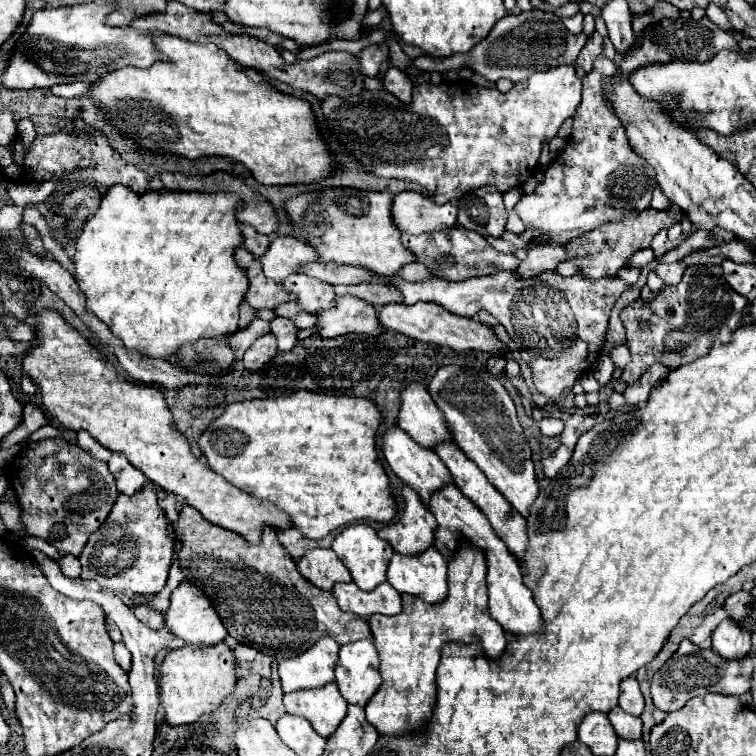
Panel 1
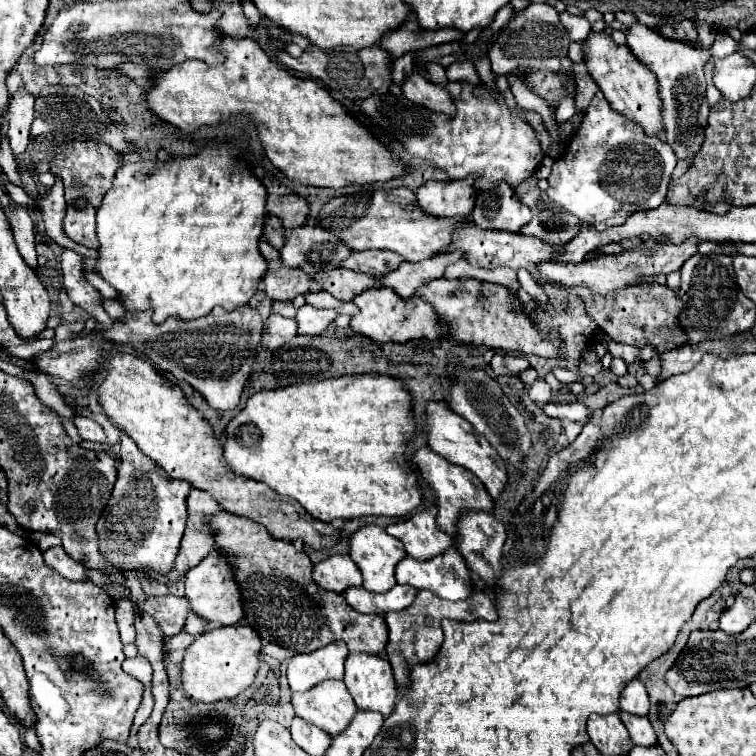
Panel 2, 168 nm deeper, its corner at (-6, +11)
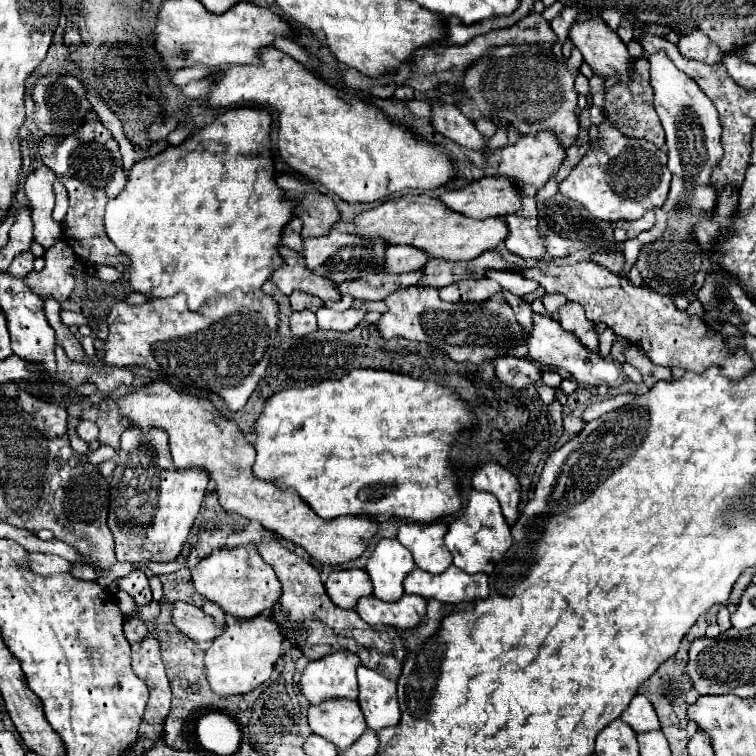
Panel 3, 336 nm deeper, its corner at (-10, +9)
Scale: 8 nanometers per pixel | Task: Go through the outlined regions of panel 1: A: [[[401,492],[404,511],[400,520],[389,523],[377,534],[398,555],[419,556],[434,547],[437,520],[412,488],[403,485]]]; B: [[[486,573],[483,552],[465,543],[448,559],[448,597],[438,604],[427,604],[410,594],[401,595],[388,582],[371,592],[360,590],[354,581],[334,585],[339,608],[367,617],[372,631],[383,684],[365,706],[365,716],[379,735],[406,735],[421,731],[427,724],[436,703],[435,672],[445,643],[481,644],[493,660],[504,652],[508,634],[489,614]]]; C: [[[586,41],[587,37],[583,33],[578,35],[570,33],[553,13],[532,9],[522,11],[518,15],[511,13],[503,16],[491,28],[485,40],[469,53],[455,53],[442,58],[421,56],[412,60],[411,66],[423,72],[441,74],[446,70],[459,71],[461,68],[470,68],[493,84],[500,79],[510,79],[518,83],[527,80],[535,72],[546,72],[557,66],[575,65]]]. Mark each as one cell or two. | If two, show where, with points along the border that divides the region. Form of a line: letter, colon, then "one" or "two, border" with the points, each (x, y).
A: one
B: two, border (401, 595), (402, 609), (397, 614), (372, 614), (368, 618)
C: one

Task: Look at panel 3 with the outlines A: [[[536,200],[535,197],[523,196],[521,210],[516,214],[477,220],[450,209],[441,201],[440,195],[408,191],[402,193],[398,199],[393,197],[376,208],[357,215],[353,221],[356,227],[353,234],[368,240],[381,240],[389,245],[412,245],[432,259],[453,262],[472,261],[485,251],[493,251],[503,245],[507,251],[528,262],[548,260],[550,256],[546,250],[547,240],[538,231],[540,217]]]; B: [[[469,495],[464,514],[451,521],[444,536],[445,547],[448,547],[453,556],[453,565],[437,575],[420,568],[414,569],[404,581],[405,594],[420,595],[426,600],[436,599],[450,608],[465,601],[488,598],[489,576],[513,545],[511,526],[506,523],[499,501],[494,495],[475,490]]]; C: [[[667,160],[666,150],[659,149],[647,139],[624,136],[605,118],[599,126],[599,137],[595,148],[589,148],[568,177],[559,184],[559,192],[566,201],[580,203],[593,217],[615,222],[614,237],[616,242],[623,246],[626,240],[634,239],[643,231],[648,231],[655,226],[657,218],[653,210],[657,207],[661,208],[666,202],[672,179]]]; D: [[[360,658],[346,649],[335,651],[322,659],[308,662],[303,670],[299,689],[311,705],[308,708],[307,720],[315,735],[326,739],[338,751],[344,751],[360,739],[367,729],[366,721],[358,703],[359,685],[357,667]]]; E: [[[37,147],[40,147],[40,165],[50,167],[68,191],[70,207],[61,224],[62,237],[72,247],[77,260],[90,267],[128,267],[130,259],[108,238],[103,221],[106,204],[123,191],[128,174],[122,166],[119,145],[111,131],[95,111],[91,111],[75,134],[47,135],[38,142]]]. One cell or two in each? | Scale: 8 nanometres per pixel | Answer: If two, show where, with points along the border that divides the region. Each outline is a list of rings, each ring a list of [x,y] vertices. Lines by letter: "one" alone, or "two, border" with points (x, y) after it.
A: two, border (503, 218), (508, 230), (507, 236), (503, 240), (504, 244)
B: two, border (453, 565), (466, 572), (484, 572), (488, 576)
C: two, border (652, 210), (646, 211), (634, 220), (621, 219), (615, 222)
D: two, border (357, 700), (338, 697), (329, 698), (311, 705)
E: one

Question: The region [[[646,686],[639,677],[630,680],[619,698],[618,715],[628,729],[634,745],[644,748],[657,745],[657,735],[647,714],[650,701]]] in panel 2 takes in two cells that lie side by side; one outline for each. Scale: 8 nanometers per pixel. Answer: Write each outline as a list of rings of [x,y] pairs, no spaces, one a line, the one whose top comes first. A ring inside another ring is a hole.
[[[639,677],[630,680],[619,698],[619,710],[632,713],[633,716],[647,716],[650,701],[646,686]]]
[[[618,711],[620,720],[628,729],[630,739],[634,745],[644,748],[657,745],[657,735],[647,716],[633,716],[632,713]]]

